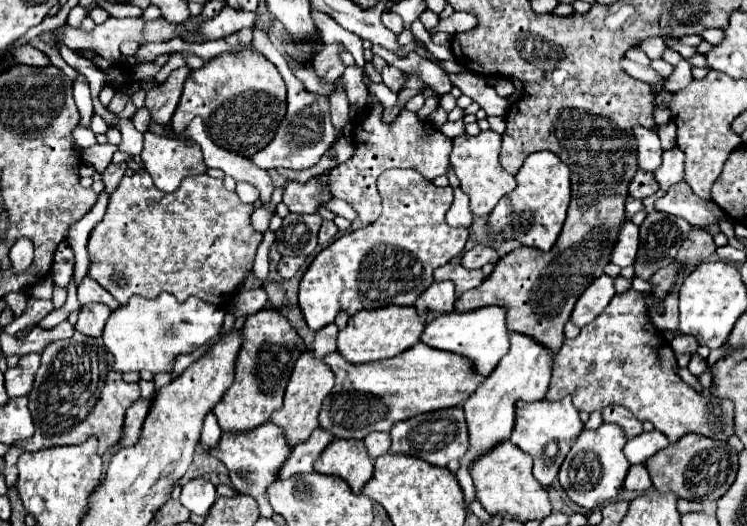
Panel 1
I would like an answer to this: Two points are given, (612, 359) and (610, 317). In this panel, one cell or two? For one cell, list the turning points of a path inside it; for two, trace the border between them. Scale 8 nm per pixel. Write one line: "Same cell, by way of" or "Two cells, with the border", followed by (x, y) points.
Same cell, by way of (628, 338)

